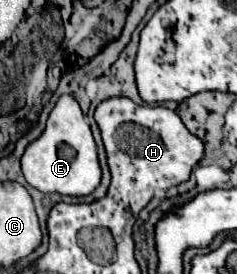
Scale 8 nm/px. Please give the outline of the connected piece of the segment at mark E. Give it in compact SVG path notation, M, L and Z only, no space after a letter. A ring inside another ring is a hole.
M61 95L49 113L43 133L25 147L21 169L29 185L41 193L61 195L89 195L101 181L101 167L97 161L97 147L91 129L81 113L79 103L71 95Z

